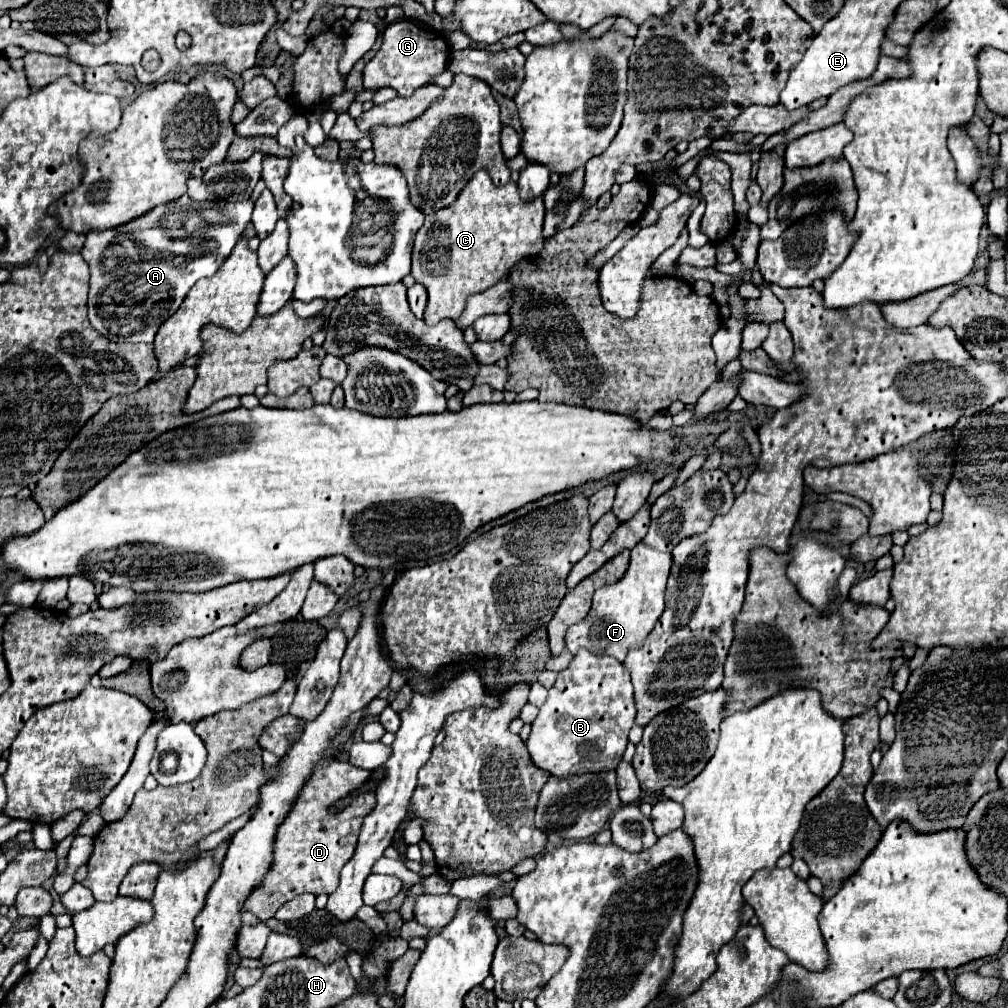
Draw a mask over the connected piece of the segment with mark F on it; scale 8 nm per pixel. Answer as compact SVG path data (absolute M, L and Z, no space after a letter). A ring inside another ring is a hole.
M638 543L632 549L630 567L614 585L598 587L592 599L592 609L584 617L584 621L572 625L566 633L566 647L574 655L580 647L586 647L596 655L612 655L624 663L628 651L632 647L642 645L646 635L652 631L654 623L660 619L664 611L664 589L672 567L672 555L656 549L648 549L648 545Z

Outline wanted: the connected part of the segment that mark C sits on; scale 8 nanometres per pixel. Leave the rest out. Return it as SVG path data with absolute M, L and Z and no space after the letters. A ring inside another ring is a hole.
M478 171L450 207L426 215L416 235L412 275L428 291L424 321L428 325L436 325L442 319L456 321L470 295L496 285L520 259L536 257L544 245L542 223L542 199L522 203L516 183L510 181L504 187L494 187L488 173Z

